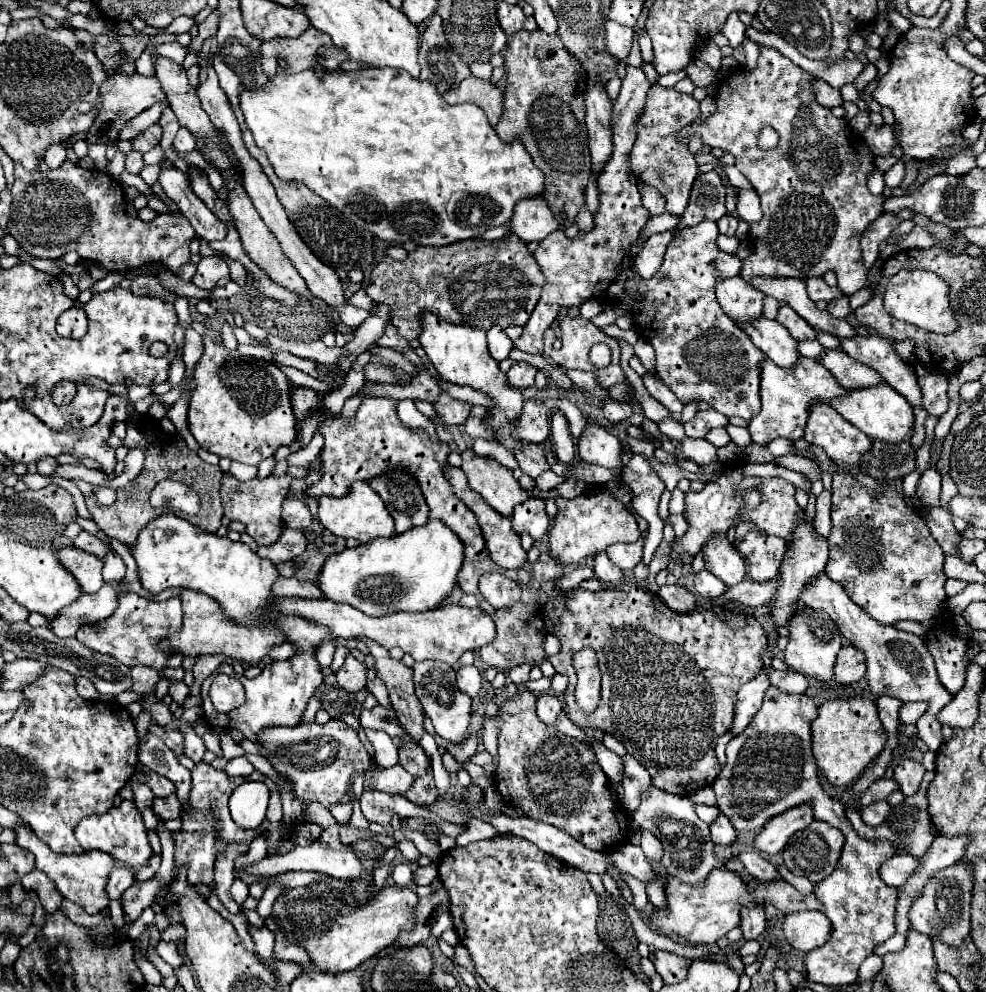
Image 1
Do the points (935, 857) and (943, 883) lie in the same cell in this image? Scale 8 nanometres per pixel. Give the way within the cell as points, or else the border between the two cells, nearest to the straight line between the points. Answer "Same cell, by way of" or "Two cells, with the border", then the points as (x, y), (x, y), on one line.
Two cells, with the border (911, 928), (908, 914), (915, 897), (924, 891), (925, 883), (933, 875), (938, 874), (941, 869), (949, 868), (958, 860), (964, 858)

